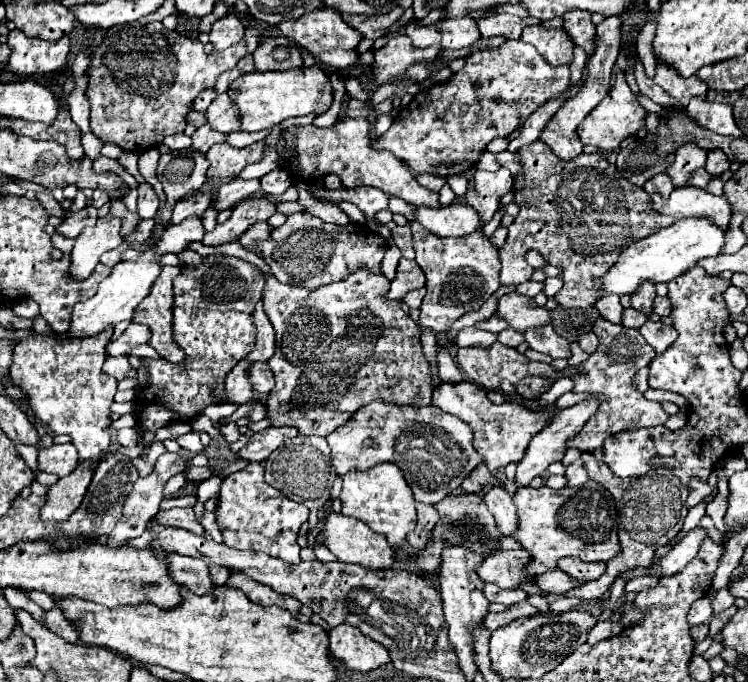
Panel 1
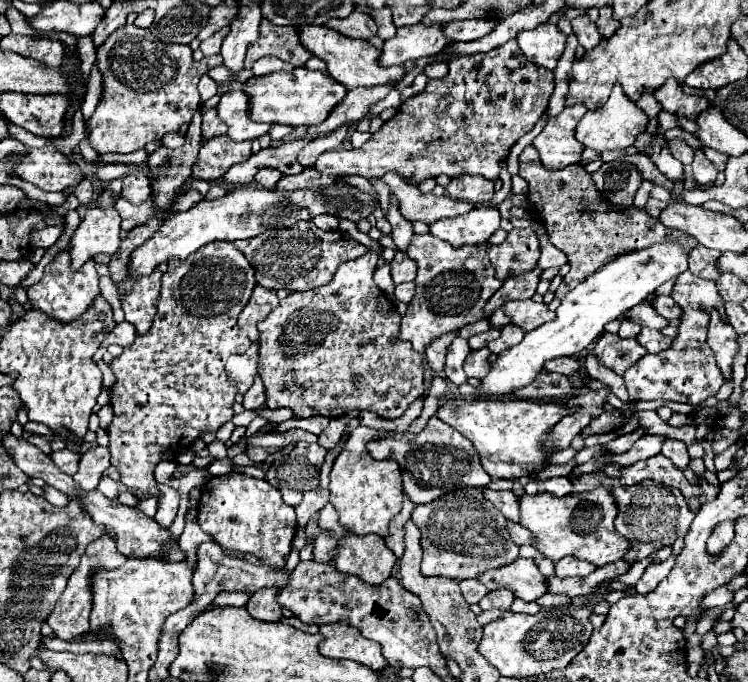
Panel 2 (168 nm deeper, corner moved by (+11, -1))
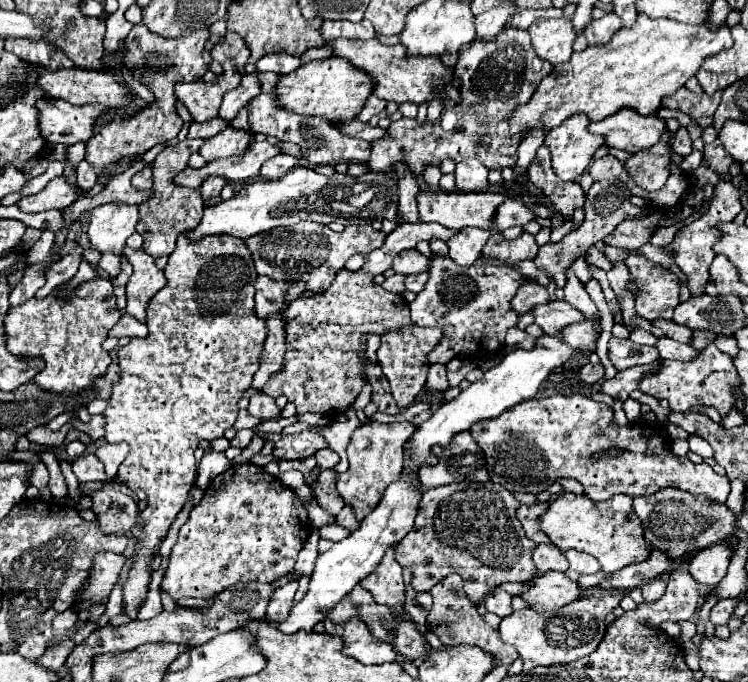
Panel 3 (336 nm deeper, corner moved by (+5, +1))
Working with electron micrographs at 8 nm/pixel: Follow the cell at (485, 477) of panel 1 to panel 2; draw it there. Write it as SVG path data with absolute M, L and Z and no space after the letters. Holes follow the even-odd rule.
M486 489L484 495L488 495L488 501L492 501L508 521L518 523L520 521L520 511L518 511L518 497L512 491L490 491Z

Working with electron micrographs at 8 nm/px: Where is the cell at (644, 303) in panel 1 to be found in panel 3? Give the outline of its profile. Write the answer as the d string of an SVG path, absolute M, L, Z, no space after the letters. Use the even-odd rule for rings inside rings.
M652 321L652 327L662 329L666 337L676 339L676 341L682 341L682 343L688 343L690 341L690 335L692 335L690 329L686 329L684 325L674 325L674 321Z

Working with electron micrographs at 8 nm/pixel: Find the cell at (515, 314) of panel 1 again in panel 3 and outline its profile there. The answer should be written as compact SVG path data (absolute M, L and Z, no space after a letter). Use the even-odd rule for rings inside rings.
M550 301L550 305L538 305L538 309L532 309L530 313L534 315L534 323L540 325L546 335L558 335L562 327L582 319L582 313L566 301Z

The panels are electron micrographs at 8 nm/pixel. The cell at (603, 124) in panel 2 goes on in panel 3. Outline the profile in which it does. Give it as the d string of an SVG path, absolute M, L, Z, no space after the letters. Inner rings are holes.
M620 109L618 113L588 125L590 133L602 135L608 147L628 153L636 153L658 143L664 127L666 123L656 115L642 117L640 113L634 113L634 109Z

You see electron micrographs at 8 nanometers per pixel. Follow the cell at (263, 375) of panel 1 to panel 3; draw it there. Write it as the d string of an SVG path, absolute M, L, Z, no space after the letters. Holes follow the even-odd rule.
M260 391L260 393L254 393L250 397L248 413L254 415L254 417L260 417L262 421L266 421L266 419L276 419L280 415L280 409L276 407L276 401L270 395Z

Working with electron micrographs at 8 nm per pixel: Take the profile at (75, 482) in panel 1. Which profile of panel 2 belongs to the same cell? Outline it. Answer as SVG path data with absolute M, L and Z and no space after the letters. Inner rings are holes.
M92 447L80 459L80 471L74 475L76 483L86 491L94 489L102 477L102 473L110 467L110 451L108 447Z

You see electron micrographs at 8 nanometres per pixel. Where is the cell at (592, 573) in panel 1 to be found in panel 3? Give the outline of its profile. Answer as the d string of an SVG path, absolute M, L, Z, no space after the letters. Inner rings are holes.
M570 549L566 553L566 559L570 563L570 569L574 569L580 575L594 575L596 571L600 571L600 563L594 557L590 557L590 555L582 553L582 551Z

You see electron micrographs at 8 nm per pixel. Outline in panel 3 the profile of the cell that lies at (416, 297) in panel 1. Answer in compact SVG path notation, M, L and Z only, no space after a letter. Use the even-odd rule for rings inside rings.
M424 271L424 273L420 273L420 275L408 275L406 281L404 281L404 285L406 285L408 291L412 291L412 293L420 293L420 291L424 289L426 281L428 281L428 273Z

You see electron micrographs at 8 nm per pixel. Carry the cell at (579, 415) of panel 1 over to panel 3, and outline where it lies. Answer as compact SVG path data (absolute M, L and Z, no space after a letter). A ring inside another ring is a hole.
M658 361L652 363L652 365L642 365L642 367L630 367L630 369L624 369L624 371L618 371L614 379L606 379L602 383L602 389L600 393L606 393L606 395L612 395L616 401L626 401L628 395L638 389L638 383L642 379L644 373L650 373L658 367Z

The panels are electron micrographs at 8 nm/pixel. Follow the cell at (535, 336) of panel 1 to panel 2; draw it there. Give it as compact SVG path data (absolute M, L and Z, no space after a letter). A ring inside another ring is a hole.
M574 357L572 359L552 359L552 363L548 363L546 367L546 371L550 373L562 373L566 377L578 373L578 369L580 369L580 361Z

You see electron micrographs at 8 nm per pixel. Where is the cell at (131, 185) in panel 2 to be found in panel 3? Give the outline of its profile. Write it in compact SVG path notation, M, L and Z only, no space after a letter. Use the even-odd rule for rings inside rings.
M144 167L140 173L136 173L136 175L132 177L132 185L134 185L134 189L138 189L138 191L148 191L148 189L152 189L152 169L150 169L150 167Z

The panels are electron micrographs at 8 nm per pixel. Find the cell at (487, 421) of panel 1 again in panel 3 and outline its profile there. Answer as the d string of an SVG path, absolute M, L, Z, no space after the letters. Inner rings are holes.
M554 395L546 399L528 399L514 407L510 407L506 413L492 417L490 421L478 421L470 427L470 435L474 441L482 447L486 455L486 467L492 483L506 487L508 491L524 491L524 493L540 493L548 485L552 485L560 477L572 477L582 483L584 493L592 501L606 501L616 493L624 493L630 497L638 495L652 495L658 489L664 487L676 487L682 491L688 491L692 495L704 495L710 501L726 503L726 497L730 493L728 477L720 477L714 473L714 469L706 463L694 465L688 457L676 457L670 451L670 439L664 433L662 427L648 427L642 423L630 423L622 429L610 429L608 423L612 421L614 413L608 405L598 403L586 395ZM606 447L622 447L626 449L620 457L604 457L598 461L592 461L592 453L606 449Z

